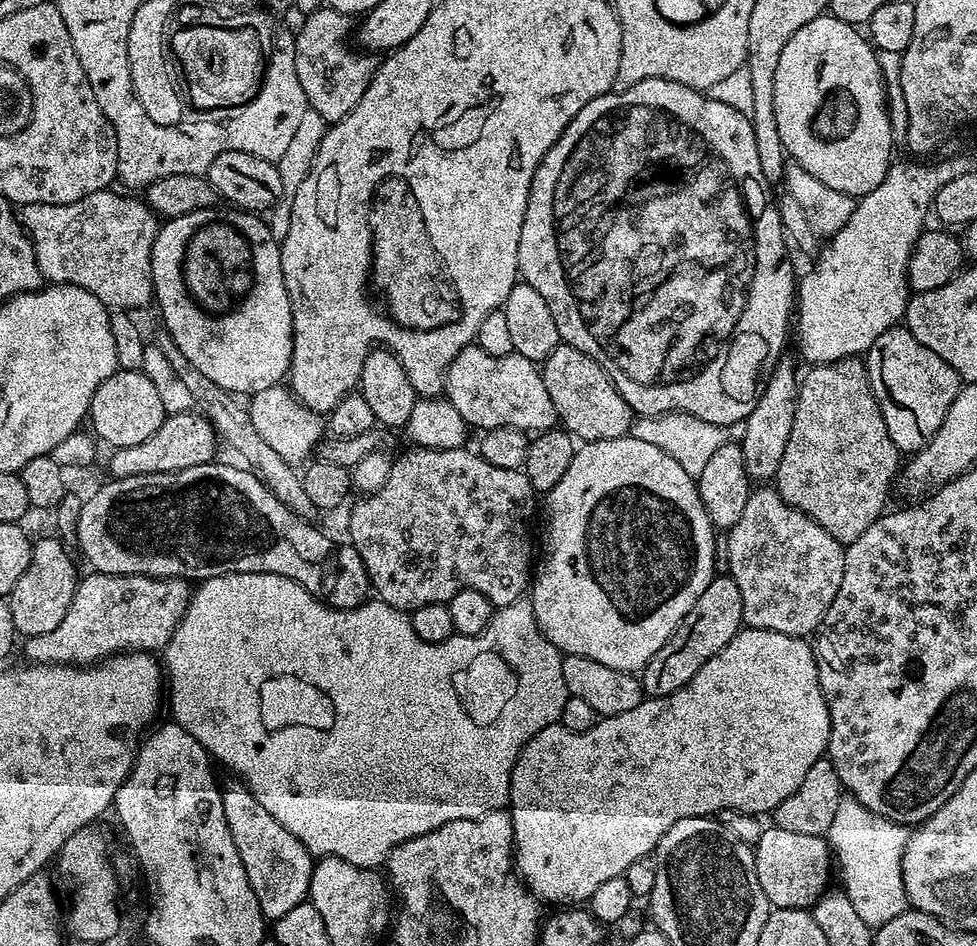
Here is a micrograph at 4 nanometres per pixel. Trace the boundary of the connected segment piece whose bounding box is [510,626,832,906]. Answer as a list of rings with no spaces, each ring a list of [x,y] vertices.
[[[761,628],[740,629],[740,633],[726,647],[718,650],[686,686],[674,690],[674,694],[646,698],[634,710],[626,710],[626,714],[614,714],[597,719],[596,724],[585,732],[571,732],[563,728],[559,722],[546,726],[520,751],[516,765],[512,771],[512,794],[510,797],[510,815],[512,817],[512,843],[514,845],[514,867],[521,880],[541,902],[548,900],[552,906],[580,906],[591,901],[594,890],[602,886],[610,878],[624,875],[638,858],[651,856],[656,851],[658,842],[674,822],[682,818],[695,816],[712,816],[726,808],[736,812],[753,814],[775,813],[776,808],[802,786],[802,778],[806,778],[810,766],[818,762],[828,751],[830,738],[830,714],[824,701],[824,695],[818,682],[816,669],[816,653],[807,639],[778,634],[774,630]]]

